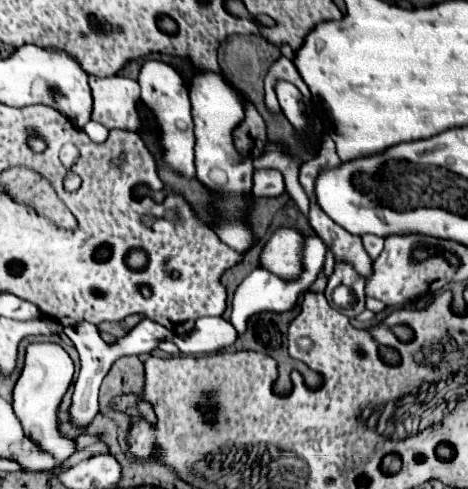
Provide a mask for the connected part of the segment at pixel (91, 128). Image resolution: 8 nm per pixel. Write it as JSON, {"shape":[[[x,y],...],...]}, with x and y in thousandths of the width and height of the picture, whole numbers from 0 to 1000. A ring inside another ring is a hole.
{"shape":[[[192,245],[184,258],[179,258],[179,270],[192,278],[197,290],[222,290],[231,282],[231,262],[222,262],[218,254],[205,254],[201,245]]]}

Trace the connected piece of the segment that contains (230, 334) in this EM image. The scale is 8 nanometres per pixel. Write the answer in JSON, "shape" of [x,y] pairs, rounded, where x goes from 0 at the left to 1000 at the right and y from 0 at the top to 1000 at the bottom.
{"shape":[[[427,650],[410,679],[376,687],[372,703],[389,724],[449,724],[500,703],[509,679],[479,650]]]}

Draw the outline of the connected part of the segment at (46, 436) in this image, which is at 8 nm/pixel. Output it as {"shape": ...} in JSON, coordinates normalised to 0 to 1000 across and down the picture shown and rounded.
{"shape":[[[64,703],[56,712],[51,753],[26,798],[26,830],[51,875],[51,888],[73,908],[85,908],[94,924],[111,924],[120,941],[141,941],[162,920],[158,900],[132,896],[120,871],[120,843],[124,843],[132,810],[141,806],[154,781],[154,765],[158,765],[158,744],[154,744],[154,732],[137,716],[111,716],[111,703]]]}

